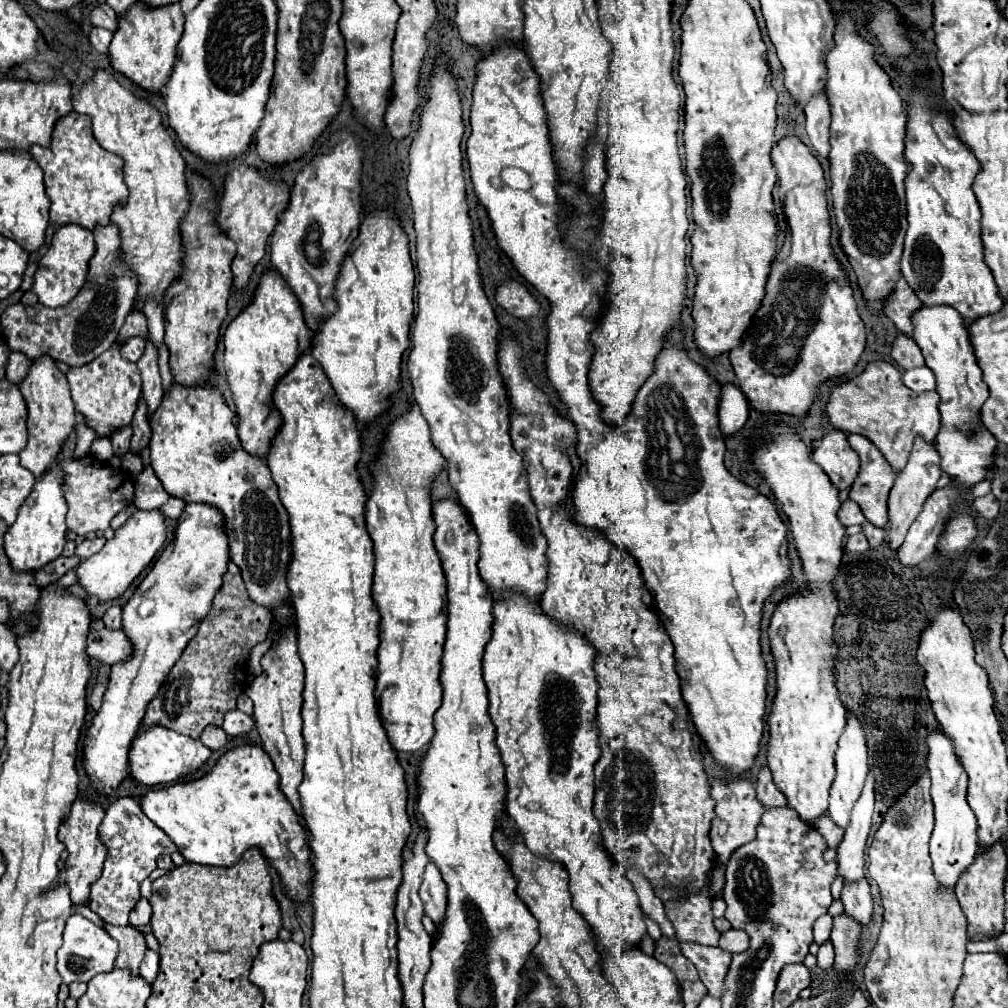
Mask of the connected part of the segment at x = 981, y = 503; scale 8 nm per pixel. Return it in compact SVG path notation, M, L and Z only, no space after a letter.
M988 494L988 496L982 496L982 498L976 498L972 502L974 510L984 516L984 518L994 518L998 514L998 500L994 494Z

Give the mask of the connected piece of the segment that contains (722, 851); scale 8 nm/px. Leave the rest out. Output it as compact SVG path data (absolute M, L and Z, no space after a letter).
M716 780L716 782L712 782L712 798L716 802L716 818L712 822L710 840L712 840L712 848L716 852L716 860L722 866L726 866L728 856L732 856L732 852L736 848L740 848L756 838L756 826L766 808L756 800L756 790L750 780L734 780L734 782Z

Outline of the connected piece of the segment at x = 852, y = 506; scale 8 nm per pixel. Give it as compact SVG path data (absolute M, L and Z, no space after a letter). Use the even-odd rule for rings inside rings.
M850 498L842 504L842 508L840 508L840 512L838 512L838 518L840 518L840 522L842 522L844 526L864 524L864 522L866 522L866 518L864 518L860 506L858 506L856 502L852 502Z

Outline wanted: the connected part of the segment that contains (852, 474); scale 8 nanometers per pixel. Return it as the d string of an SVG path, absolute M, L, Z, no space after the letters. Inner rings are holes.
M834 430L820 440L820 444L812 452L812 460L828 474L830 482L838 490L850 488L854 478L858 476L860 458L850 448L846 434L840 430Z

